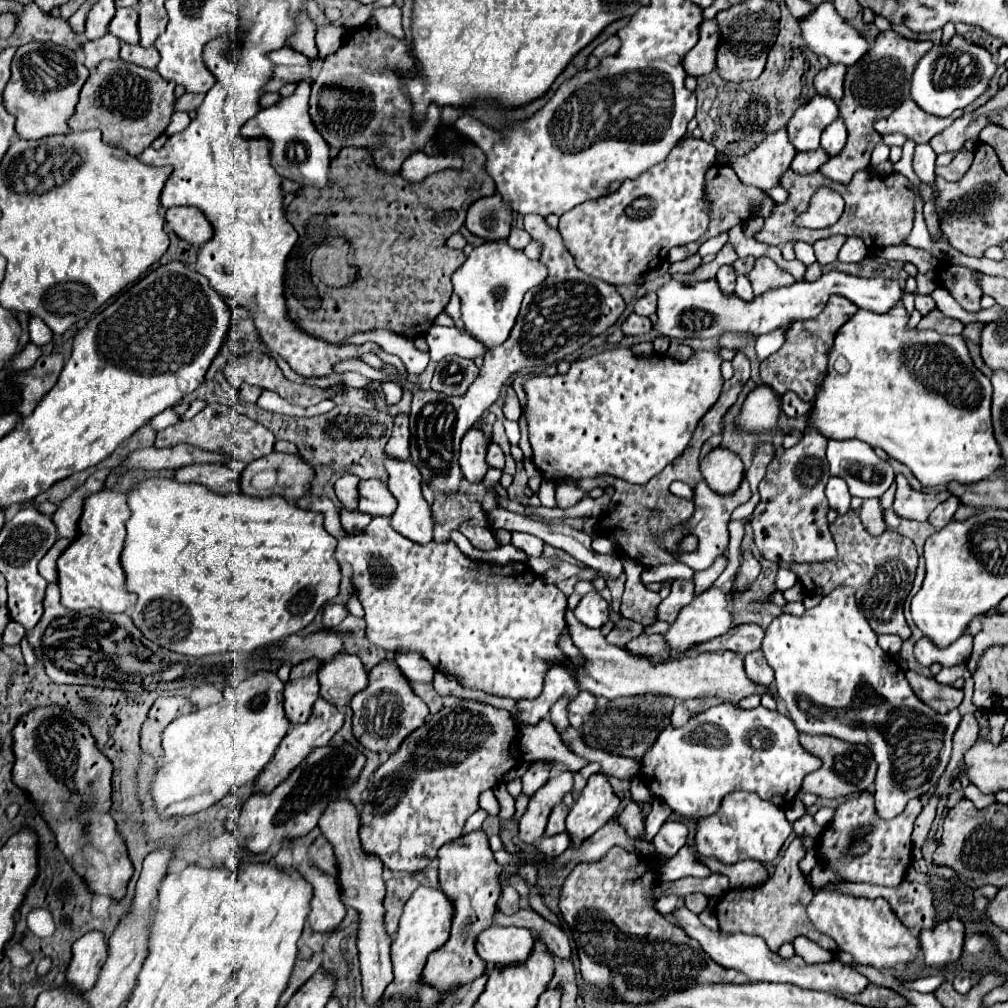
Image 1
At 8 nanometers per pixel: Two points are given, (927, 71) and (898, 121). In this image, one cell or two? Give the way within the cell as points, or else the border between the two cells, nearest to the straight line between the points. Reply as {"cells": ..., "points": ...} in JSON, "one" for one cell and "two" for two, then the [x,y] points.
{"cells":"two","points":[[910,98],[916,102],[920,109],[936,117],[949,117],[954,111],[962,110]]}

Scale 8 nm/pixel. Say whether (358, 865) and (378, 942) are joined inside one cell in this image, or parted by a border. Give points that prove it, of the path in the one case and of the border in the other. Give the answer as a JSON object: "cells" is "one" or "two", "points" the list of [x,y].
{"cells":"one","points":[[365,905]]}

